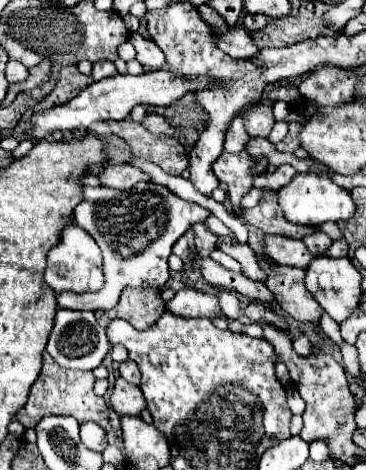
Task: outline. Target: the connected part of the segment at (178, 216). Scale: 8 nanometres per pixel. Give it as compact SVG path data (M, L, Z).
M140 181L132 187L132 191L110 189L110 187L84 187L84 199L74 209L74 221L86 229L102 249L106 261L106 283L96 293L72 295L60 293L56 295L56 303L62 309L82 311L82 309L112 309L124 287L162 287L168 277L168 257L172 253L172 245L194 225L206 221L208 209L198 203L190 203L174 195L168 187Z

